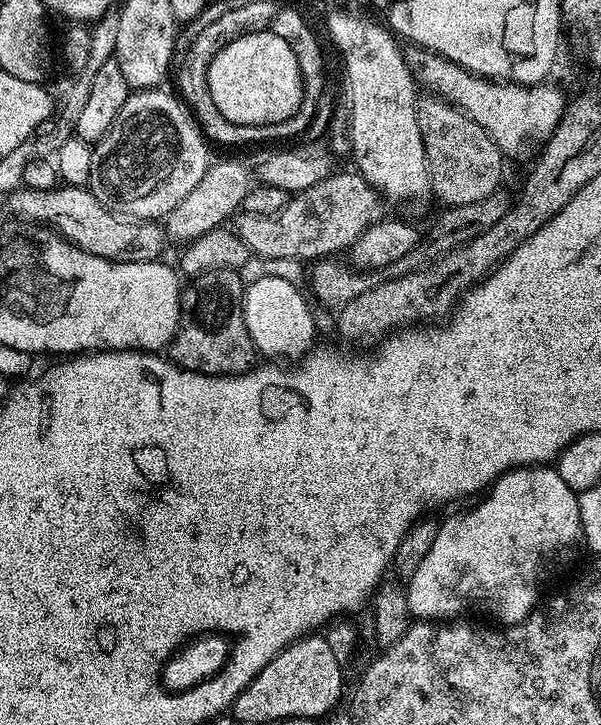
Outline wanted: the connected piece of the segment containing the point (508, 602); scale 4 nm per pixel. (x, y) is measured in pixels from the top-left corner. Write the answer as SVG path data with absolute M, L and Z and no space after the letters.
M555 467L511 469L487 489L484 498L469 512L460 512L437 527L434 546L430 546L426 558L422 558L418 570L407 581L409 610L417 621L448 622L459 617L456 615L463 608L481 608L501 625L521 624L541 603L540 587L559 568L568 568L579 558L584 544L580 498L562 482Z

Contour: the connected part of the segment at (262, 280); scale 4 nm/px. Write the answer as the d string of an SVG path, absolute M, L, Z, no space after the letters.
M260 274L253 284L249 283L244 289L244 321L246 330L250 334L252 344L256 347L257 353L264 358L280 358L285 356L285 361L296 362L308 355L313 347L312 339L318 336L318 329L315 324L313 309L308 309L308 304L304 301L304 296L299 292L300 288L285 278L272 277L267 274Z

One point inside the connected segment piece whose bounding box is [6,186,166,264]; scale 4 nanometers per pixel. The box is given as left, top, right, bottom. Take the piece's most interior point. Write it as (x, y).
(74, 212)

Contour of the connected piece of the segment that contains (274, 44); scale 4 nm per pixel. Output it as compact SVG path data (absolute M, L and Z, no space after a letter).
M271 30L247 33L218 50L209 64L208 88L223 117L246 126L286 122L298 110L304 93L302 70L290 42Z

